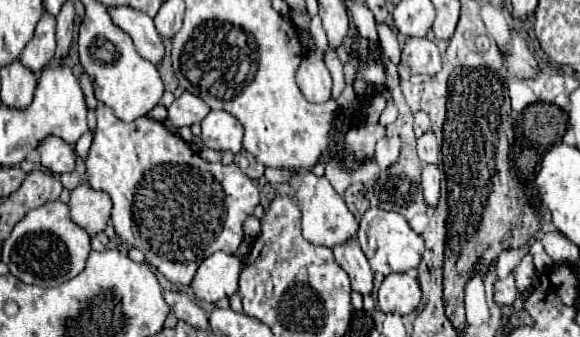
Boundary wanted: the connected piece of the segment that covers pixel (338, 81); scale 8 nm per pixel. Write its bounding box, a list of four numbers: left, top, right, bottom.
[324,51,346,99]

